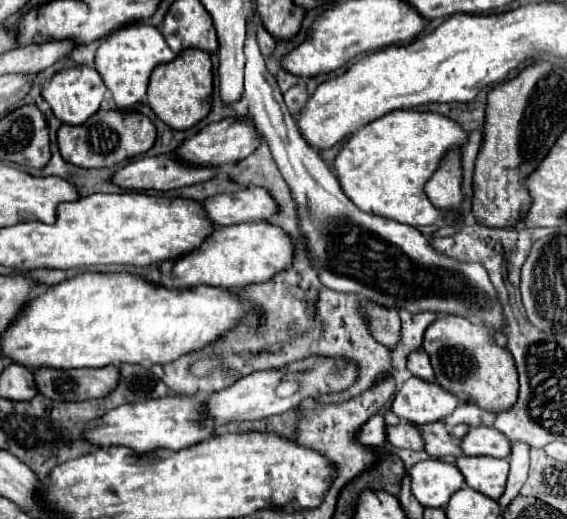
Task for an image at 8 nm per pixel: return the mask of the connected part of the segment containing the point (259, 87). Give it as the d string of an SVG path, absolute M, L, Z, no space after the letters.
M253 17L249 23L249 35L245 41L247 65L243 97L249 103L249 117L257 133L269 143L271 155L291 189L305 253L319 273L321 283L333 291L355 293L357 297L375 301L383 307L407 309L411 313L435 311L463 315L487 325L491 333L499 331L503 325L501 305L495 297L493 285L489 283L489 275L481 265L449 259L437 253L419 229L365 213L347 199L333 169L311 145L307 145L295 119L287 111L277 81L267 71L265 59L259 51L255 37L257 21L259 17Z

